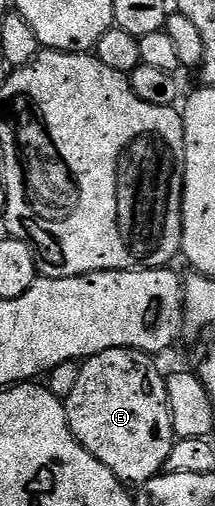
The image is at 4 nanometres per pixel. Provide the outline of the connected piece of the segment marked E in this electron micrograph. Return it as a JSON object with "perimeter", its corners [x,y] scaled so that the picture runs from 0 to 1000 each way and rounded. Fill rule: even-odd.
{"perimeter":[[[609,686],[488,690],[488,698],[451,698],[372,723],[358,761],[302,791],[312,836],[349,870],[577,958],[660,958],[740,939],[772,925],[786,895],[823,874],[777,791],[777,753],[763,735],[721,727],[721,715],[679,694],[628,694]]]}

